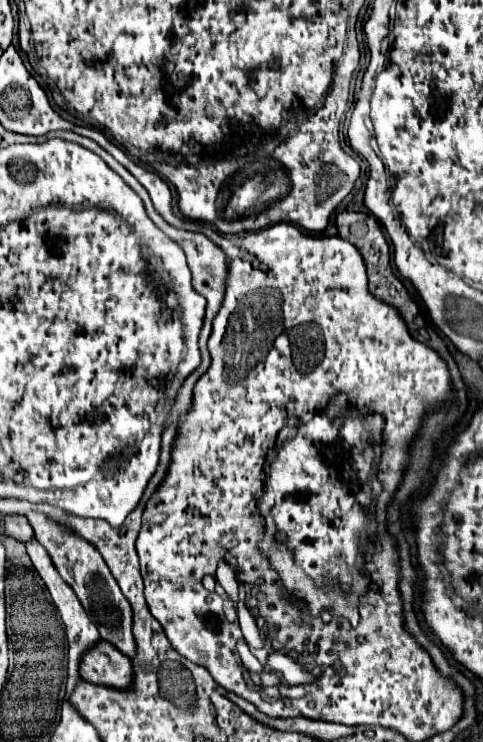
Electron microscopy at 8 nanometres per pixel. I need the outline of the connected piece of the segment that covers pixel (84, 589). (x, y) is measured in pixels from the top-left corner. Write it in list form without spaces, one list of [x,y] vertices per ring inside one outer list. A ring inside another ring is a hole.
[[[31,513],[31,517],[27,517],[27,519],[35,531],[37,541],[47,549],[59,575],[75,591],[85,613],[99,629],[101,637],[105,641],[109,641],[111,645],[115,645],[123,655],[133,659],[137,655],[137,645],[135,645],[135,637],[133,637],[133,611],[131,611],[131,605],[125,599],[125,595],[119,591],[117,581],[113,579],[109,567],[105,565],[105,561],[97,553],[97,549],[93,549],[93,545],[89,545],[87,541],[73,537],[71,533],[67,533],[67,529],[63,529],[61,525],[55,525],[53,521],[45,519],[43,515]]]

